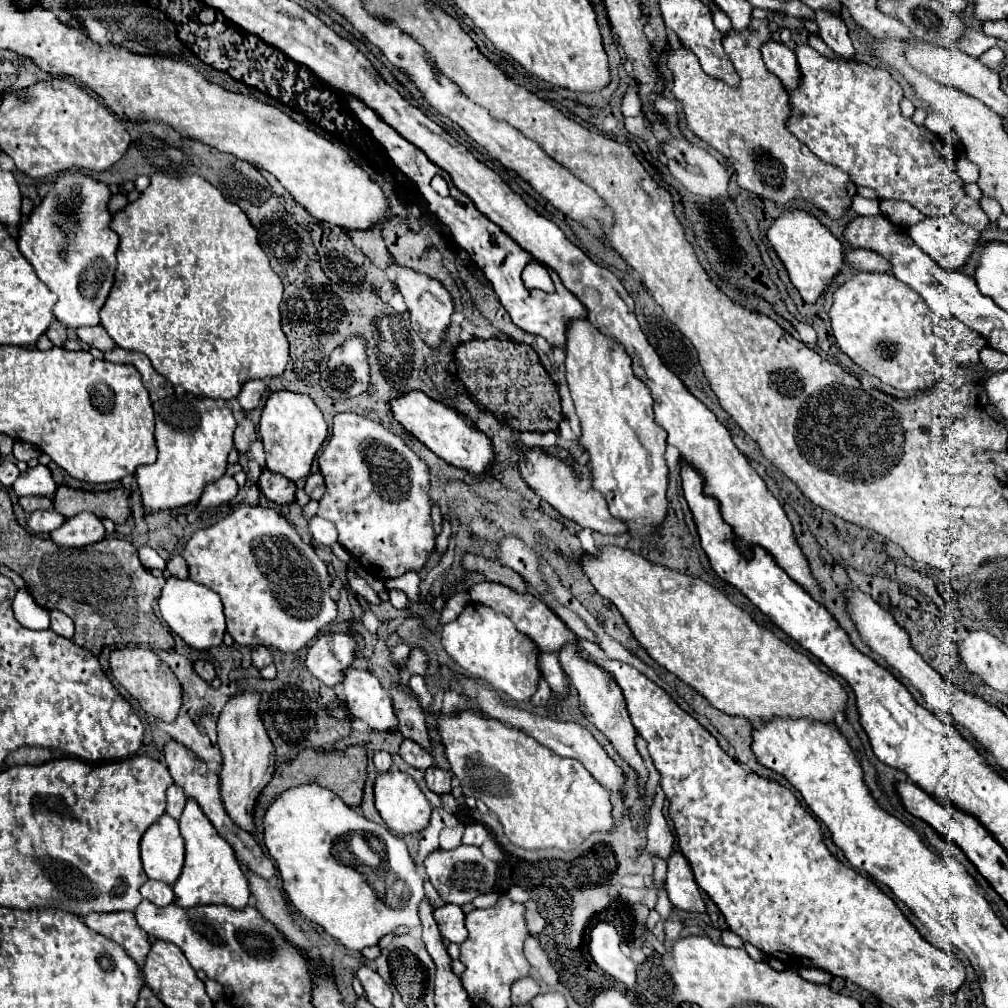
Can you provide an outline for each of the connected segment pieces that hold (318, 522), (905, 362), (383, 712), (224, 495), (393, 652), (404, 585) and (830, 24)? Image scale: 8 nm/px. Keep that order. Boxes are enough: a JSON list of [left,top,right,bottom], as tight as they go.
[[308,516,338,546],[830,274,986,392],[342,668,398,732],[188,476,238,522],[390,642,410,666],[386,572,420,604],[816,12,854,60]]

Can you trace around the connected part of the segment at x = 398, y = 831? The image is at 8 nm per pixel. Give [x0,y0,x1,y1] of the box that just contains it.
[374,770,432,836]

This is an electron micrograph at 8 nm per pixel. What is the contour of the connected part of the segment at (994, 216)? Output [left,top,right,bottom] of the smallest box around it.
[980,196,1002,222]

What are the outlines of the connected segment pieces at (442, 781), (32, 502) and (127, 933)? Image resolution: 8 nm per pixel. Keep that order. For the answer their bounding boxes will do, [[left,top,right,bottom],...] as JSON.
[[424,768,452,794],[20,496,52,514],[84,912,150,964]]

